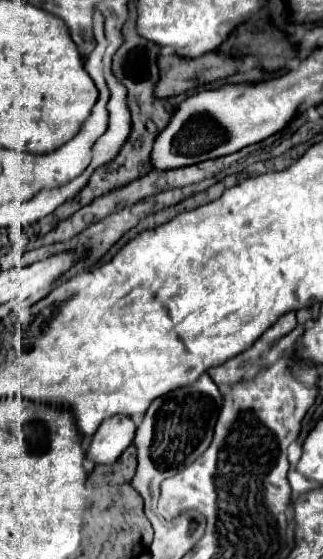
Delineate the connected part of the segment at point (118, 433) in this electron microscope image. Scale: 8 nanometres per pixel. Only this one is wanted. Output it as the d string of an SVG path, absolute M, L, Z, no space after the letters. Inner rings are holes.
M116 416L104 420L88 444L86 458L92 464L114 464L132 444L134 432L136 426L132 418Z

